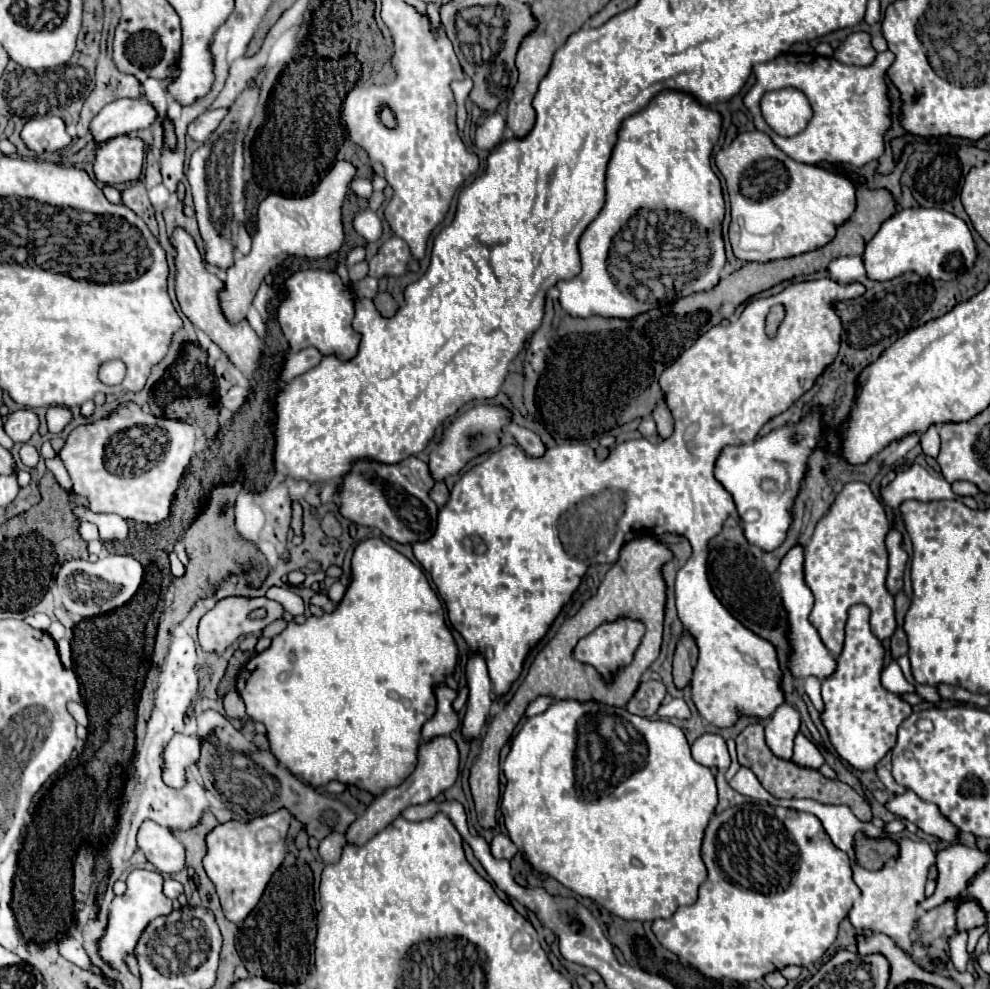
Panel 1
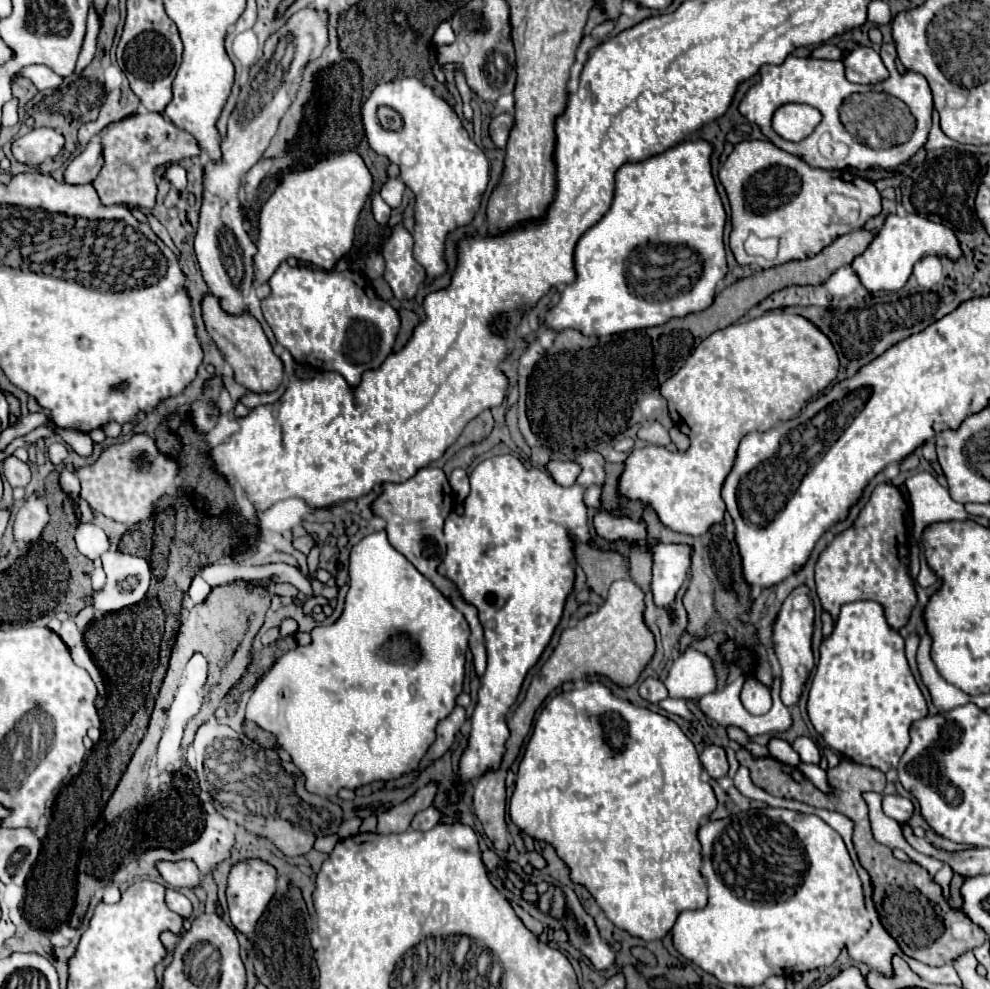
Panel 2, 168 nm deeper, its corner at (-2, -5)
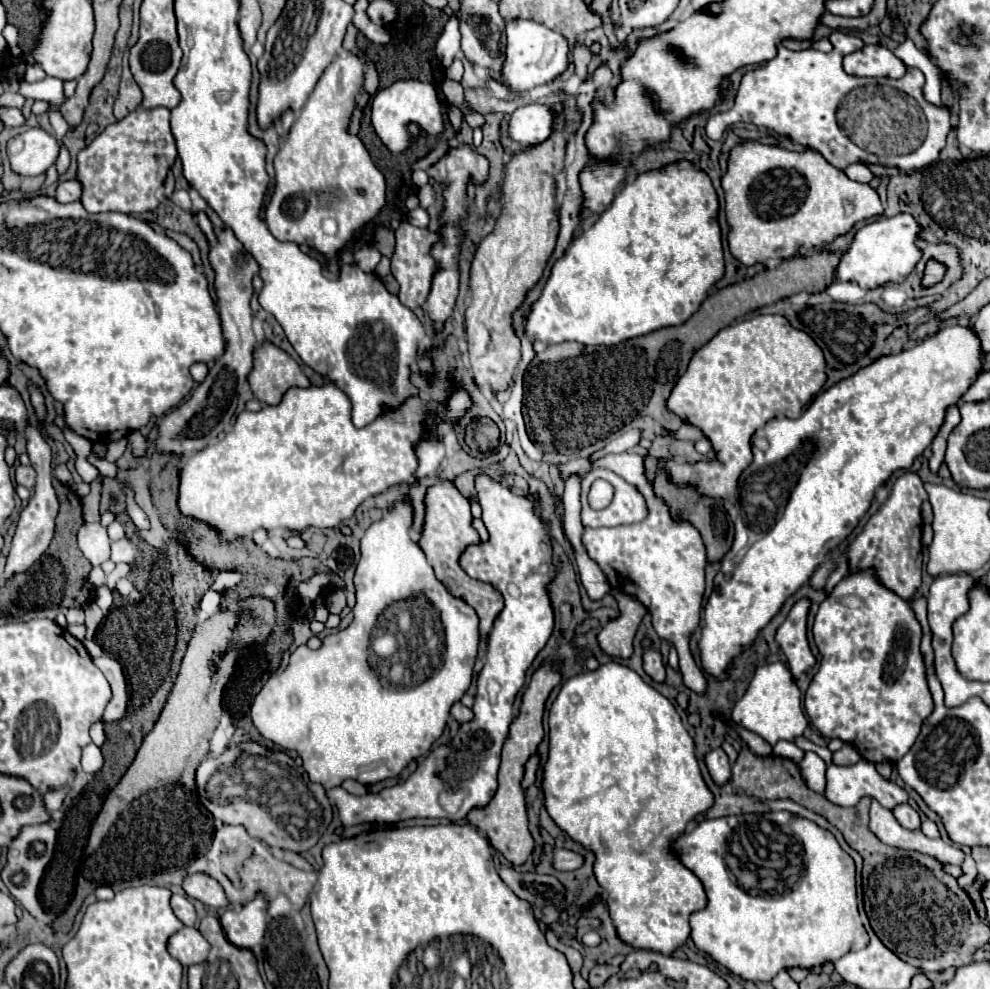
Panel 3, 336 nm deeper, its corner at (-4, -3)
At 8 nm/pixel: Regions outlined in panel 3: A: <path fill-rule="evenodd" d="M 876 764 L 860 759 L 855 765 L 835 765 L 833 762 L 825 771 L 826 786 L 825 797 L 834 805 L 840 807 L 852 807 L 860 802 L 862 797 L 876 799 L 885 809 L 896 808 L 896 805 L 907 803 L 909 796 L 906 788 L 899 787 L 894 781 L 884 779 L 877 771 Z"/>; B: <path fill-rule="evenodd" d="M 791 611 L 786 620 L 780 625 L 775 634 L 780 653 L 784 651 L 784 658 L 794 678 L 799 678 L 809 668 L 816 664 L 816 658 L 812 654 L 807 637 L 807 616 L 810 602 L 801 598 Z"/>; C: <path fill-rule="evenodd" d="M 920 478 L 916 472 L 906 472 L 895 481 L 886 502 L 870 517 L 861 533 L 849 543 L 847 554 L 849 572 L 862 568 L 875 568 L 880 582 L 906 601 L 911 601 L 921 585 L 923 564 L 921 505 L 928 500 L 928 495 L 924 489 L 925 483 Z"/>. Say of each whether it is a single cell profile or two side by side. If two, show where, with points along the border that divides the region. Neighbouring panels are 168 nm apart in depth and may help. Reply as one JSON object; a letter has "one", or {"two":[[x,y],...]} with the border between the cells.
{"A":"one","B":"one","C":"one"}

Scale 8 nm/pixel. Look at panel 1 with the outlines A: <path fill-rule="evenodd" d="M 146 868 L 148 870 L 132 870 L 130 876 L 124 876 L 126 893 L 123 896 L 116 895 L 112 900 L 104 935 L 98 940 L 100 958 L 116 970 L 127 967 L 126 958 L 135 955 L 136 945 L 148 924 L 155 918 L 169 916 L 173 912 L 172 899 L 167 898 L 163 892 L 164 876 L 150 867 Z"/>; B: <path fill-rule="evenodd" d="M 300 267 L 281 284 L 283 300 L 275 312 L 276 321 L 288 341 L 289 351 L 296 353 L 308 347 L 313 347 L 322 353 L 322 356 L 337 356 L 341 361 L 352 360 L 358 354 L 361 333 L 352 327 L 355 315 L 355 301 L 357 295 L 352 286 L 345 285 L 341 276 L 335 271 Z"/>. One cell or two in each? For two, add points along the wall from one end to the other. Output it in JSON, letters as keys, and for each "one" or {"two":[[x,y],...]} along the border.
{"A":"one","B":"one"}

